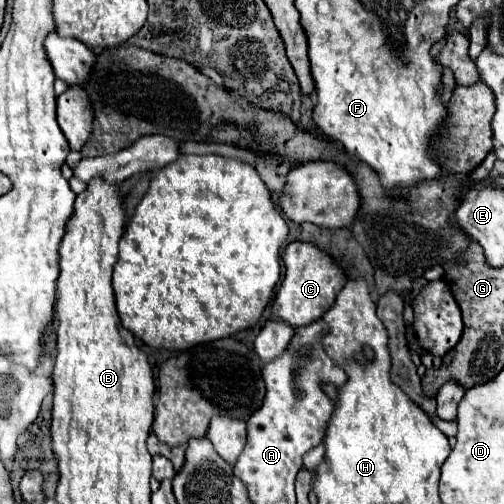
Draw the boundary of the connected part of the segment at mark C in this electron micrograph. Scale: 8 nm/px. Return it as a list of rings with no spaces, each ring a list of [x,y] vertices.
[[[302,241],[290,243],[284,249],[282,261],[284,261],[286,273],[276,293],[276,299],[270,307],[274,313],[274,319],[276,321],[280,319],[292,327],[304,327],[304,325],[318,321],[324,315],[324,311],[328,311],[328,307],[332,307],[332,303],[336,301],[338,291],[346,283],[346,275],[336,263],[332,263],[332,257],[328,253]]]

